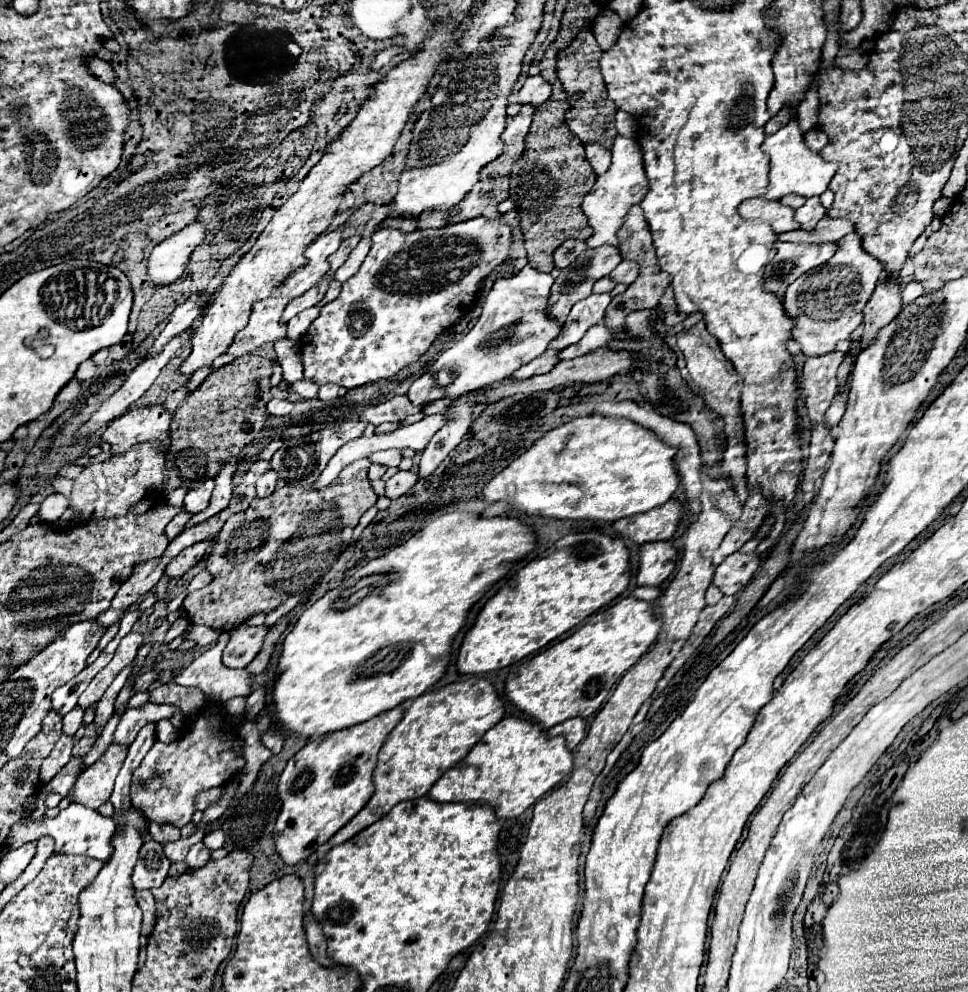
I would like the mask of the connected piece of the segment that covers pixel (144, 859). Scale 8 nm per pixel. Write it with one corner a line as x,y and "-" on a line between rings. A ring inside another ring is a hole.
145,841
139,851
139,861
133,869
135,889
155,889
159,887
169,871
171,861
163,853
163,845
155,841

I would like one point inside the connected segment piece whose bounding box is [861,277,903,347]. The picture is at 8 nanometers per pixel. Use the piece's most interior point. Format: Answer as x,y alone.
885,303

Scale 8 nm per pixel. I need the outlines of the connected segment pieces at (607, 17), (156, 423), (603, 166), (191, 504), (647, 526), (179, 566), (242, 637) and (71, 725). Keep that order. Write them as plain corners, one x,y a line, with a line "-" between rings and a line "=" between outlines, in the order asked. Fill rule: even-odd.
603,9
603,13
599,13
599,17
593,21
593,33
603,51
607,51
617,41
621,29
623,21
615,19
615,15
609,9
=
149,405
149,407
139,407
139,409
131,409
125,415
117,417
115,421
111,421
107,425
107,429
103,431
101,439
111,443
111,453
125,453
129,447
135,447
143,441
153,441
153,445
165,443
169,445
169,423
171,423
171,413
161,407
161,405
=
589,145
589,147
585,147
585,151
587,151
587,159
589,159
595,175
597,177
603,175
609,169
609,165
611,165
611,153
609,153
609,149
599,147
599,145
=
207,479
201,487
191,489
191,491
185,495
185,511
189,511
189,513
199,513
199,511
203,511
203,509
209,505
209,497
211,497
213,485
215,485
215,481
213,481
213,479
=
667,501
647,513
639,513
635,517
619,519
613,523
613,529
633,543
649,543
649,541
667,541
677,529
679,519
683,517
681,505
677,501
=
201,541
201,543
195,543
193,547
187,547
183,549
165,569
165,575
167,577
181,577
185,575
195,563
201,561
201,557
207,553
207,549
211,547
209,541
=
241,625
239,629
231,631
231,637
223,649
223,663
227,667
247,667
253,657
259,653
263,645
263,637
267,633
267,627
247,627
=
75,705
75,707
63,717
63,731
65,731
67,735
75,735
77,727
81,725
81,721
83,721
83,709
79,709
79,705

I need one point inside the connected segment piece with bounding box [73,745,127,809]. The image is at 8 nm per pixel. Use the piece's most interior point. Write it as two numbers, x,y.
95,783

